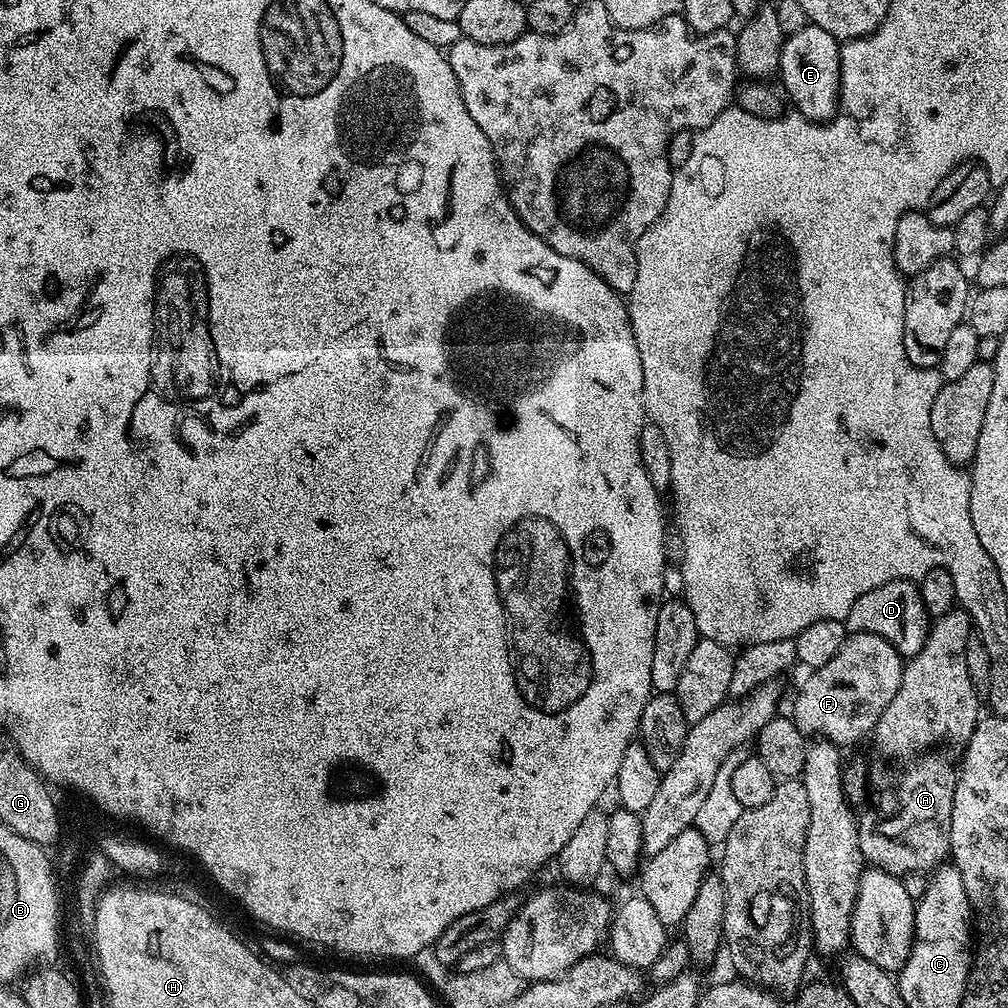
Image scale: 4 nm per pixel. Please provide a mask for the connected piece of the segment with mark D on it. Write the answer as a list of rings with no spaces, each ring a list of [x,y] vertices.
[[[895,580],[878,586],[878,590],[870,590],[870,594],[862,594],[862,598],[854,602],[854,610],[850,610],[846,627],[849,633],[878,634],[886,638],[886,642],[890,642],[890,646],[894,646],[900,656],[911,658],[928,641],[930,617],[923,606],[919,587],[911,580]]]

